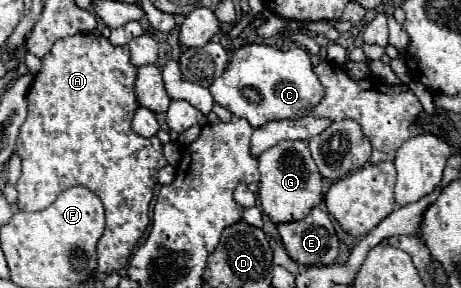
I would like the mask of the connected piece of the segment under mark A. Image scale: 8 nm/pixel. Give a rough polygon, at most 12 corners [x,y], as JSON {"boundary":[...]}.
{"boundary":[[74,34],[42,60],[16,152],[20,210],[104,204],[98,264],[150,222],[156,136],[128,46]]}

